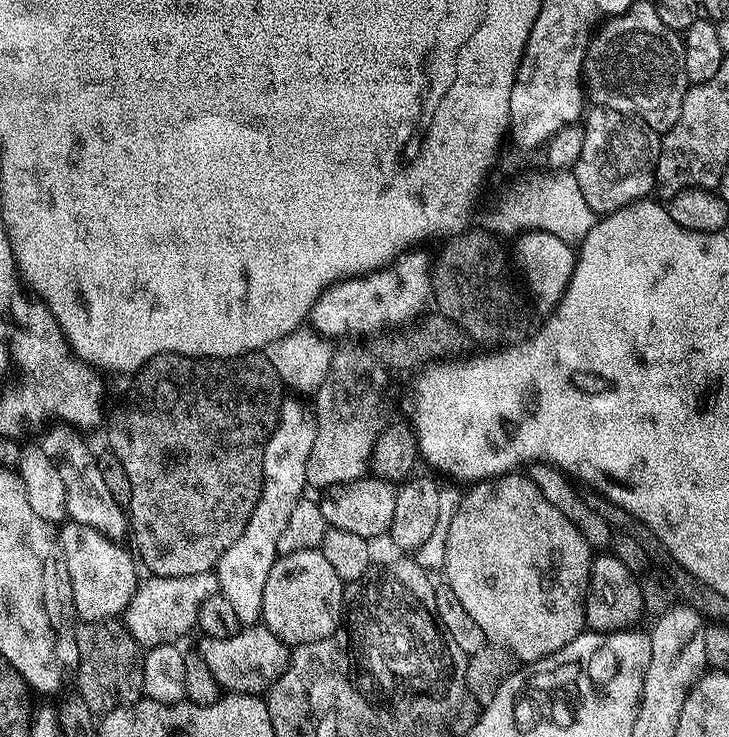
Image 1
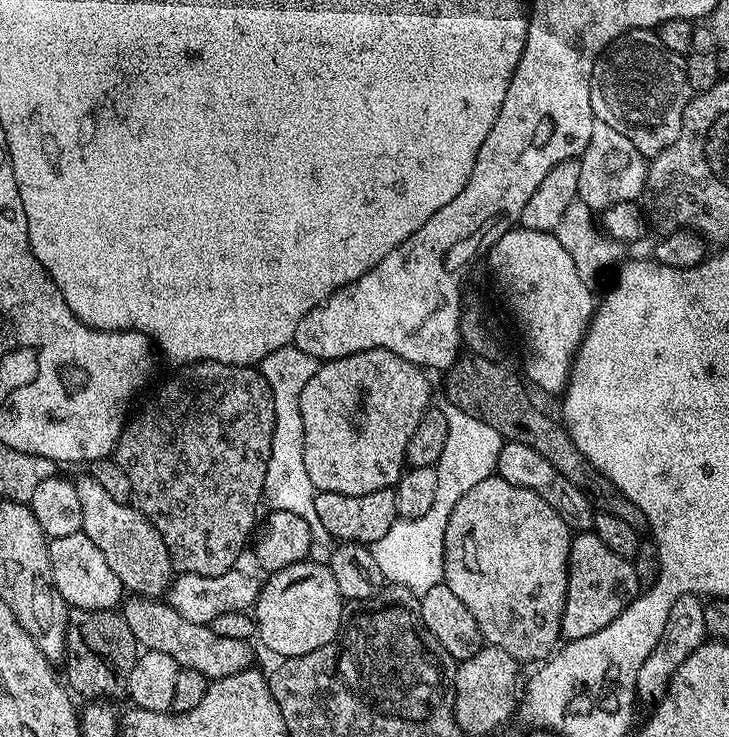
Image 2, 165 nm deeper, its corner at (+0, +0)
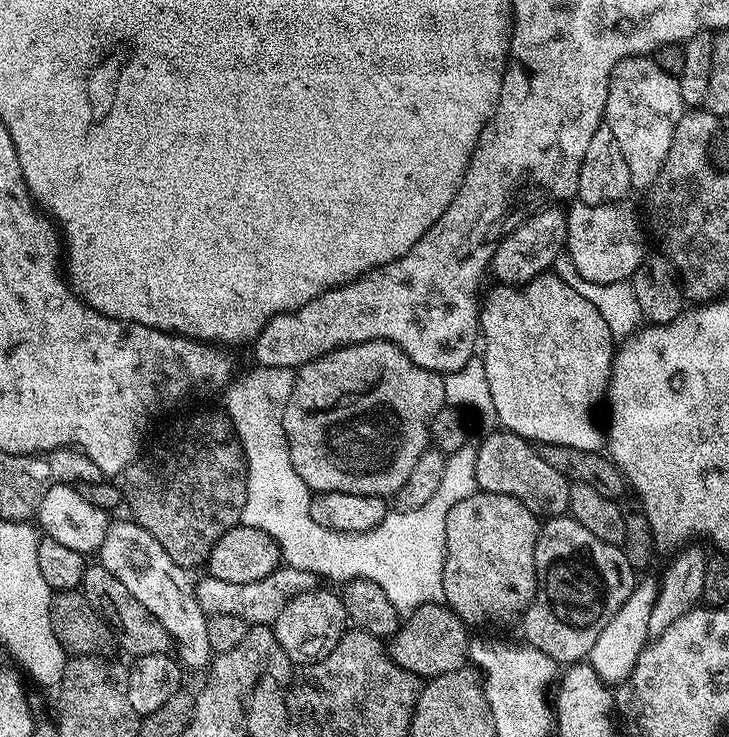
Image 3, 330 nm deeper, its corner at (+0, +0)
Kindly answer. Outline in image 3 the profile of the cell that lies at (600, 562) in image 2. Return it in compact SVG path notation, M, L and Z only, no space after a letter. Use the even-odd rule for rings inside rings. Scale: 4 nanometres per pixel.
M571 514L554 516L545 519L540 525L540 533L534 546L534 566L536 567L536 593L532 604L524 612L523 639L542 654L560 666L579 664L585 658L591 657L594 642L598 642L598 634L602 634L606 622L622 610L622 602L630 598L636 589L638 572L626 562L626 554L619 544L607 544L602 538L594 538L586 526L582 526Z

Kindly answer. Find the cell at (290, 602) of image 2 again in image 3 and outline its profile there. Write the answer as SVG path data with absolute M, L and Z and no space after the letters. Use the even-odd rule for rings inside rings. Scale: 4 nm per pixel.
M317 586L309 592L302 592L290 598L282 614L278 614L276 623L271 625L271 630L278 638L282 650L286 650L290 659L300 666L314 664L324 656L328 656L346 631L343 599L337 593L335 596L334 593L327 592L323 587Z

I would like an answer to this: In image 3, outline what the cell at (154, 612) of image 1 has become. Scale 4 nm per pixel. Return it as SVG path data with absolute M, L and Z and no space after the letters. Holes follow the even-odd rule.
M287 566L276 568L270 574L266 574L266 578L258 578L258 582L224 582L222 578L214 578L210 575L205 575L203 579L197 579L195 585L198 606L202 606L205 616L234 614L250 626L275 624L278 614L282 614L282 610L286 606L286 602L290 602L290 598L294 598L302 592L309 592L318 584L318 578L314 574Z

